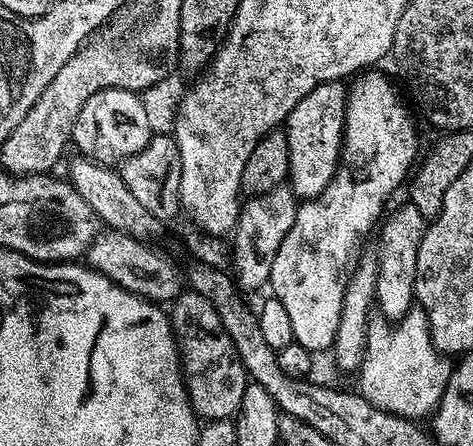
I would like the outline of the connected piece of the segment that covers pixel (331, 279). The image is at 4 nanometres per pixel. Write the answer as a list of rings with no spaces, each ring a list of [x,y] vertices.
[[[366,70],[361,73],[353,81],[352,84],[352,132],[354,128],[354,140],[347,139],[342,149],[342,158],[338,168],[338,173],[333,178],[333,182],[326,187],[321,196],[316,200],[308,200],[299,203],[298,213],[296,214],[296,222],[292,226],[292,230],[288,230],[288,234],[284,238],[284,242],[280,242],[280,250],[276,250],[276,262],[272,262],[272,274],[270,275],[270,282],[268,285],[273,299],[284,302],[288,305],[288,318],[292,318],[292,330],[294,331],[294,339],[300,345],[308,349],[311,354],[319,354],[331,347],[332,341],[336,338],[336,330],[340,326],[340,308],[344,306],[344,294],[346,293],[346,287],[350,281],[350,274],[356,270],[360,256],[359,253],[363,251],[362,243],[366,240],[366,235],[375,228],[379,223],[380,217],[383,215],[382,207],[386,204],[386,199],[397,190],[398,186],[411,175],[412,169],[415,167],[416,161],[419,159],[418,154],[418,132],[413,128],[414,122],[410,119],[410,112],[406,109],[407,101],[404,99],[403,93],[397,92],[394,89],[394,84],[385,76],[384,73],[378,72],[382,70]]]

